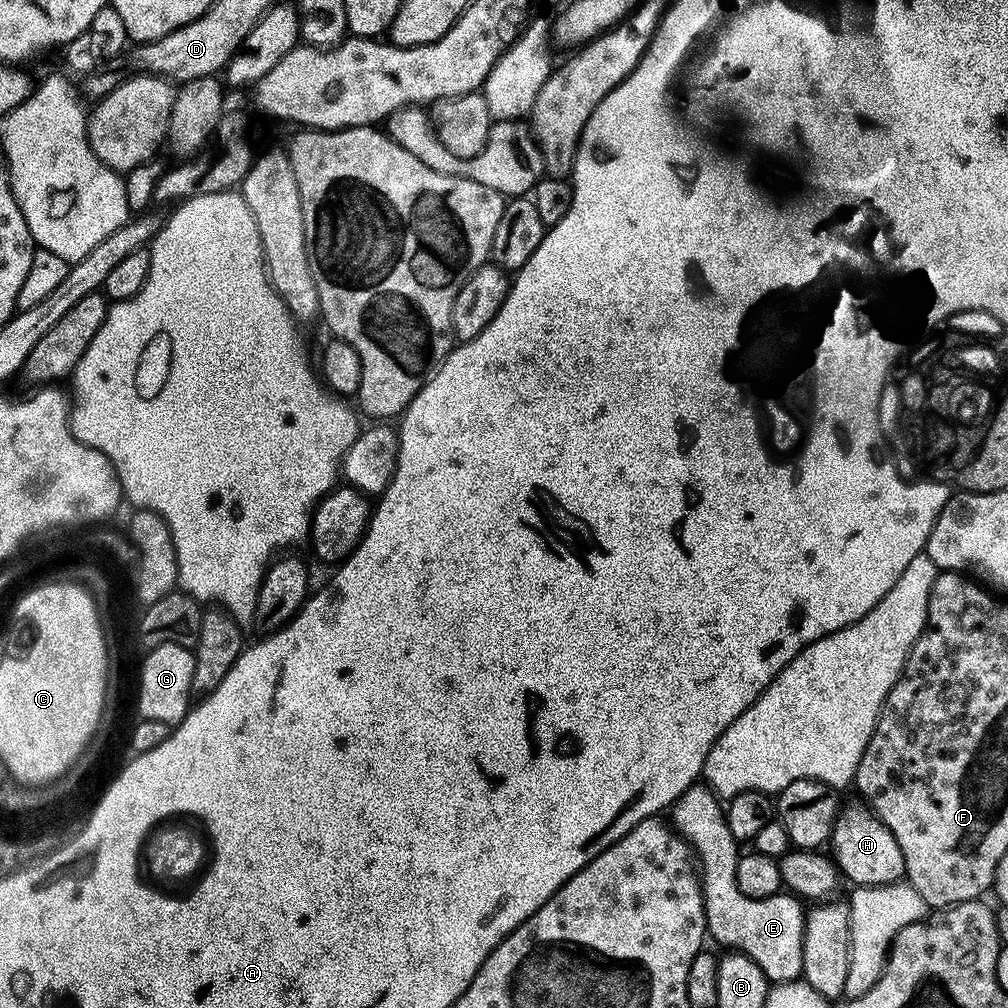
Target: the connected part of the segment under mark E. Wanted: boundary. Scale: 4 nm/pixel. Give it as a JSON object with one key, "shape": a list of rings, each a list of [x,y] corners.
{"shape":[[[700,782],[685,790],[670,809],[675,831],[687,841],[698,861],[700,883],[704,886],[707,935],[725,944],[725,949],[741,952],[758,962],[769,982],[801,979],[805,905],[792,894],[777,894],[770,898],[750,898],[742,894],[736,877],[742,852],[736,849],[738,842],[734,834],[730,834],[725,811],[721,797]]]}

